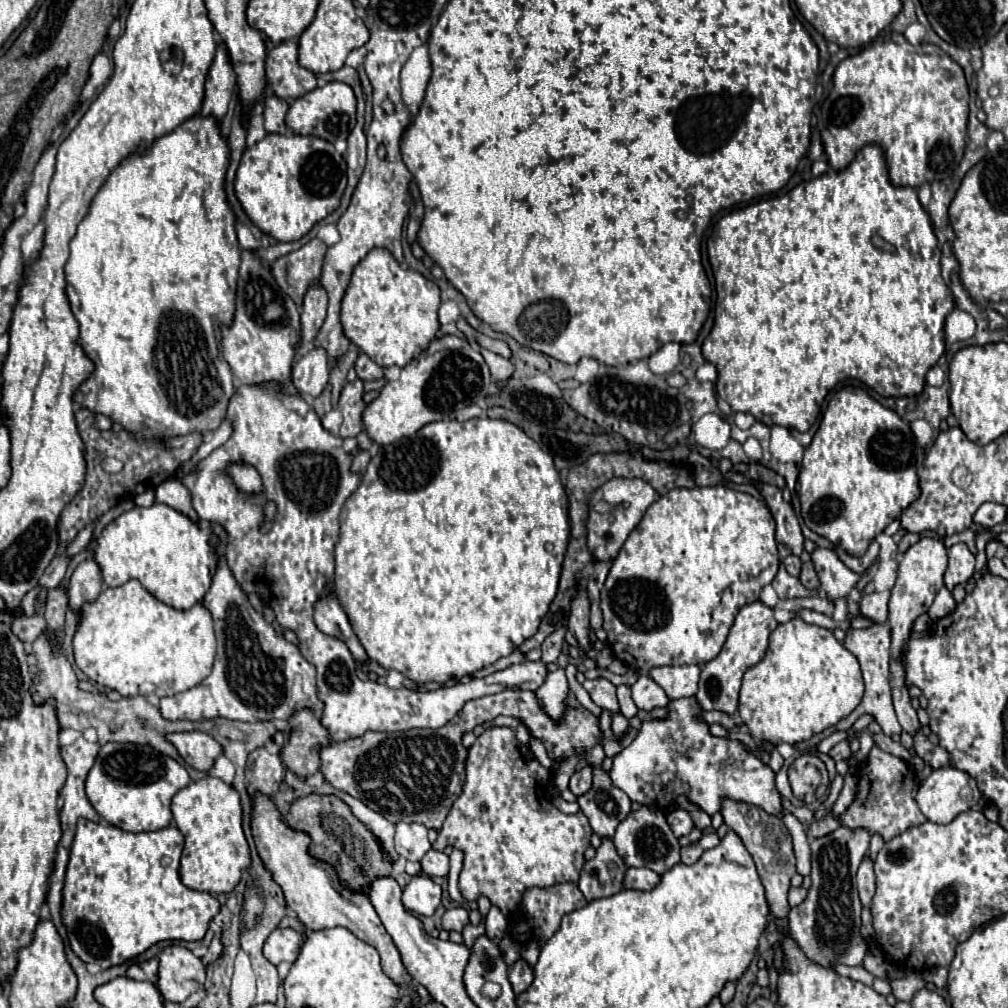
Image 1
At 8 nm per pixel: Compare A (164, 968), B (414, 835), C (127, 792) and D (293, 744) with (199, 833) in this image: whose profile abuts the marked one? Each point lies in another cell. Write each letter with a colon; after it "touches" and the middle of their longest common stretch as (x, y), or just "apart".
A: apart
B: apart
C: touches (173, 797)
D: apart

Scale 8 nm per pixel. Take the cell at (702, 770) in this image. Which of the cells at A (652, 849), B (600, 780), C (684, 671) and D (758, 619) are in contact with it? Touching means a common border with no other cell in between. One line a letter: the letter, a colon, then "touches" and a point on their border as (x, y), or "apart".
A: touches (654, 808)
B: touches (619, 788)
C: touches (683, 697)
D: touches (699, 703)

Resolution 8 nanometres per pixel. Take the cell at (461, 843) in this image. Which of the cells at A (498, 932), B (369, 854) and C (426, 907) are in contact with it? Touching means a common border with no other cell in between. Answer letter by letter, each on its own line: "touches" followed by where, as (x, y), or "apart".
A: touches (501, 911)
B: apart
C: apart

